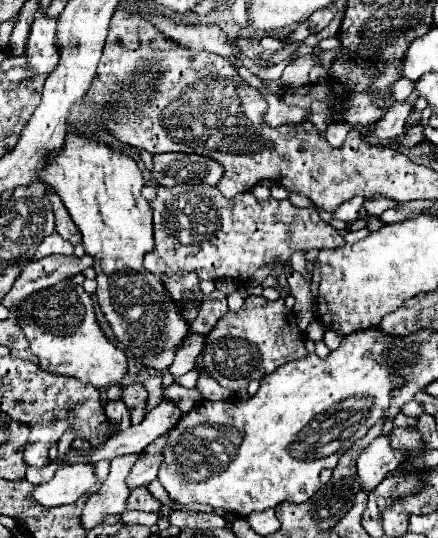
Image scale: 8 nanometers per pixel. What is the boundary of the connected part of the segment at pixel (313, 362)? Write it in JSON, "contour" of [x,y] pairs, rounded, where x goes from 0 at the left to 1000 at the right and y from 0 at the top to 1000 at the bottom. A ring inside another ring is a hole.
{"contour":[[[870,613],[806,617],[783,625],[779,643],[742,665],[701,658],[632,684],[596,706],[587,732],[559,747],[459,747],[450,758],[422,766],[409,788],[381,803],[358,892],[381,911],[386,926],[409,937],[477,937],[532,952],[541,963],[564,963],[582,948],[628,944],[651,929],[674,937],[701,933],[733,907],[728,877],[737,870],[765,870],[779,844],[870,781],[879,758],[888,758],[893,721],[920,714],[920,703],[902,699],[893,688],[893,669],[879,665],[884,654],[888,625]]]}

